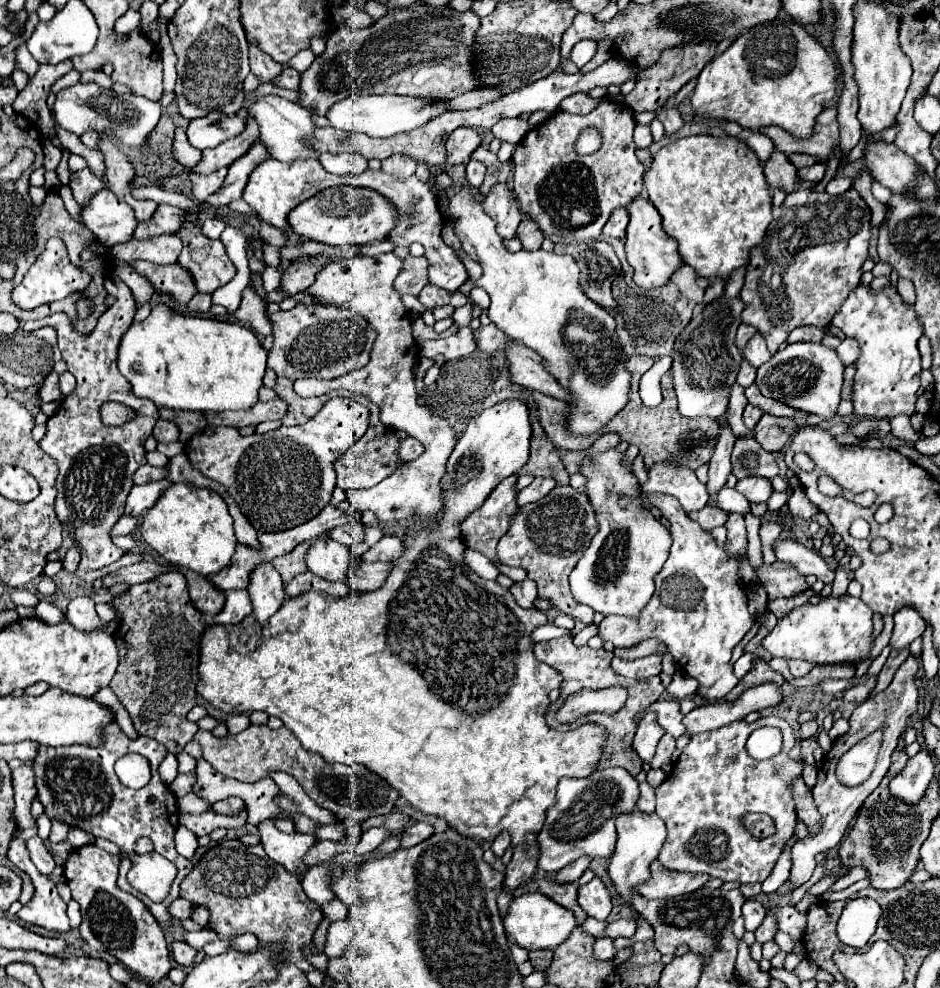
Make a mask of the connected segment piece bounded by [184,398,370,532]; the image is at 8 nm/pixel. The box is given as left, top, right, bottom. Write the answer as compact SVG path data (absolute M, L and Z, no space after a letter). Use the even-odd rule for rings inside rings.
M330 398L322 410L302 426L286 428L280 426L268 434L240 436L236 428L210 426L208 430L198 432L184 448L192 466L200 470L210 480L216 480L226 486L226 492L236 500L242 514L258 532L282 532L294 526L300 526L316 518L322 508L330 502L332 490L336 488L334 462L358 440L368 428L368 408L358 404L354 398Z

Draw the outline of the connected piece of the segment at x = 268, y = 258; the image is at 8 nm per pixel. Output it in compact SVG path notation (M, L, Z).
M262 242L262 252L264 252L264 262L266 262L268 266L274 266L280 273L284 272L279 265L280 260L278 260L278 248L276 248L276 246Z

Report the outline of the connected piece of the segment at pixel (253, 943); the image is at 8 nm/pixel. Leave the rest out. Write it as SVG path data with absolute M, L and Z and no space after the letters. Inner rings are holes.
M242 934L233 940L231 949L241 952L254 952L256 946L258 946L258 938L254 934ZM248 948L254 948L254 950L248 950Z

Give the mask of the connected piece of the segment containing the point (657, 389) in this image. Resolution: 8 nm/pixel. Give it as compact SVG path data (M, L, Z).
M660 356L658 362L641 377L639 395L645 406L656 407L662 402L661 378L670 368L672 368L672 358Z

